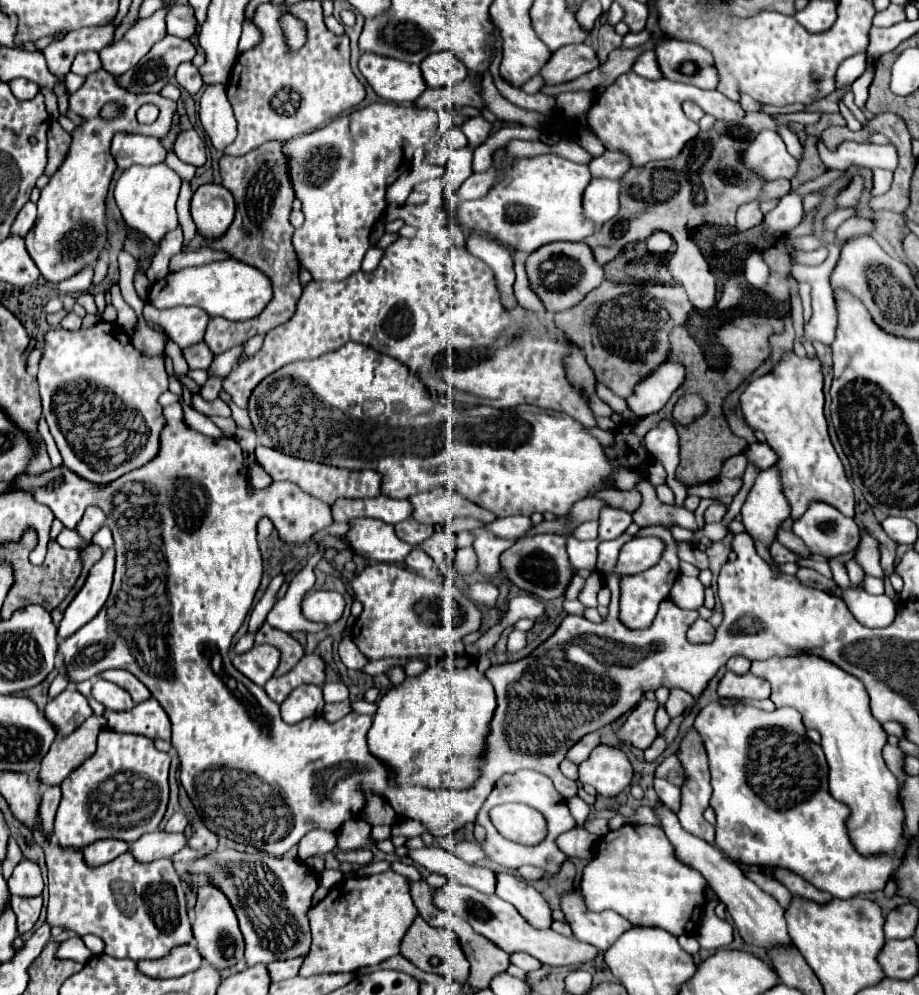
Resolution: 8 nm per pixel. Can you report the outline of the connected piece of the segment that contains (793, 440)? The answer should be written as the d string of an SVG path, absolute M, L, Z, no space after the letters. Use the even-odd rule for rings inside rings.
M793 351L785 353L781 361L765 375L753 379L747 389L741 395L741 409L747 425L751 429L763 431L769 447L777 453L777 467L781 473L781 485L783 493L791 505L791 517L801 517L809 505L809 501L825 501L833 507L837 507L843 515L853 517L853 487L849 485L849 479L845 475L843 463L839 455L835 453L829 433L827 433L827 421L823 415L823 373L821 373L821 361L817 357L797 357Z

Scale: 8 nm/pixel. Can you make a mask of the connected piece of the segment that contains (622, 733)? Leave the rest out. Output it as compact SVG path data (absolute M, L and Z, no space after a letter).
M643 699L635 709L631 709L625 723L619 727L617 739L621 743L633 745L635 749L641 749L641 751L651 747L651 743L659 735L657 729L655 729L655 711L657 711L657 707L659 707L657 699L653 699L653 701Z

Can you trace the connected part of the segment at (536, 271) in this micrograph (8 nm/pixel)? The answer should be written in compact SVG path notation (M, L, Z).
M549 243L533 251L525 261L529 287L535 291L535 295L543 301L545 309L549 313L565 311L573 305L577 305L591 289L599 287L603 281L603 269L593 259L591 249L585 243Z

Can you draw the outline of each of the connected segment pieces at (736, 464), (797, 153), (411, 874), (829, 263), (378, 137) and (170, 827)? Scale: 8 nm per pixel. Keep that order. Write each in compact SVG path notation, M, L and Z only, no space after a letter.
M739 453L739 455L731 457L727 463L723 463L723 467L719 471L719 477L729 477L729 479L739 477L745 471L745 467L747 467L747 459L745 459L743 453Z
M779 125L778 133L786 144L788 152L797 160L801 160L803 157L803 146L798 137L784 125Z
M393 861L393 863L391 863L391 869L393 869L395 873L401 873L403 877L407 877L407 879L411 879L411 881L423 879L421 873L419 873L413 865L407 865L407 863L401 863L401 861Z
M839 249L831 251L825 263L809 267L809 265L793 265L793 277L799 283L809 283L811 285L811 301L813 301L813 315L811 321L804 327L804 334L801 342L806 340L818 341L831 345L835 339L835 325L837 325L837 311L835 311L835 301L833 301L833 291L829 285L831 271L837 263L837 253Z
M373 103L373 105L367 105L367 107L359 109L359 111L353 111L353 113L349 113L349 115L341 115L341 117L333 119L333 121L331 121L329 125L325 125L323 129L317 129L317 131L311 131L311 133L303 133L303 135L299 135L299 137L295 137L295 139L289 141L289 147L287 147L285 151L291 153L291 179L293 179L295 195L301 199L301 203L303 203L303 213L305 213L305 223L303 223L303 227L295 230L292 243L297 257L299 257L301 267L305 267L315 281L339 281L339 279L345 279L345 277L353 275L355 271L359 271L359 263L363 261L363 255L365 255L367 249L371 247L369 233L371 233L371 229L373 229L373 223L375 223L377 217L385 211L385 191L387 191L387 187L393 185L393 181L395 181L399 175L410 169L411 163L407 157L411 155L412 162L415 147L423 145L421 135L427 135L427 131L423 133L419 123L421 123L421 117L417 117L417 109L399 107L399 105L393 105L393 103Z
M177 811L165 825L165 831L183 831L187 825L187 815L185 811Z

